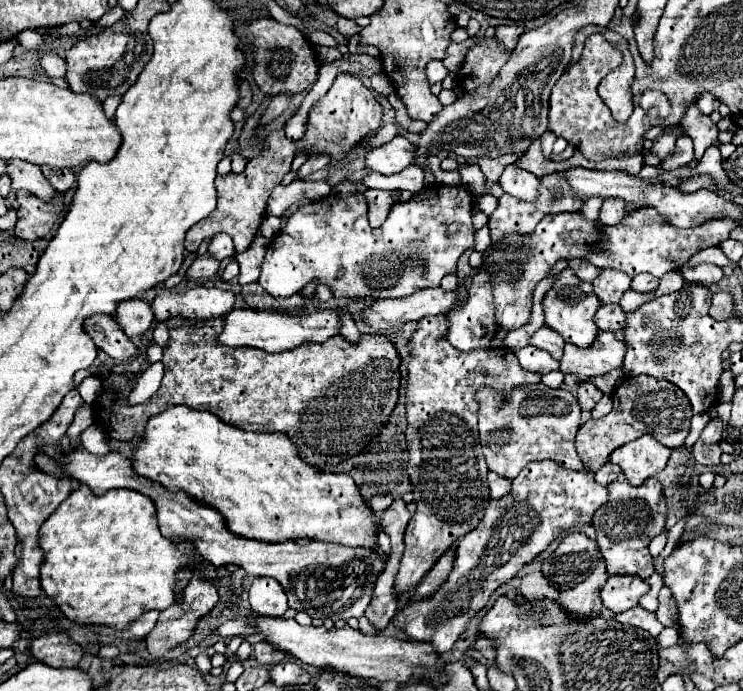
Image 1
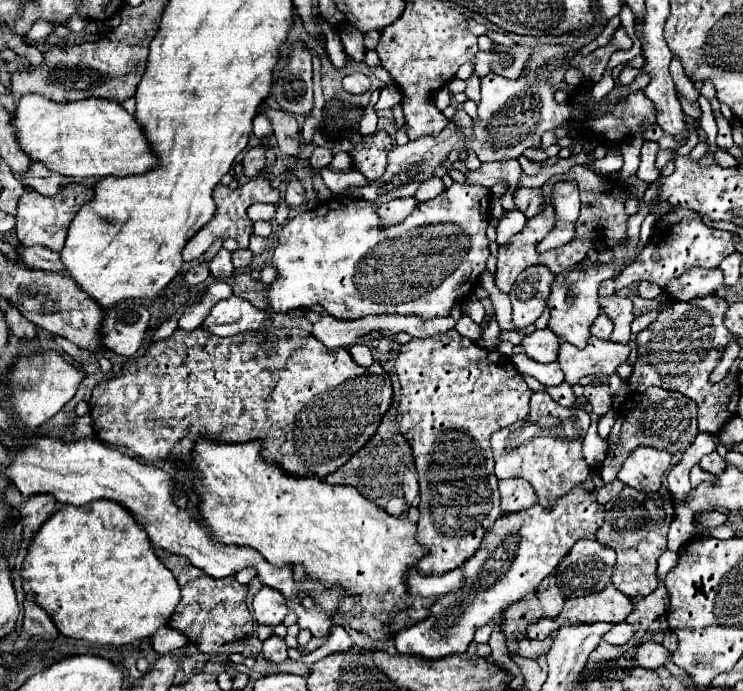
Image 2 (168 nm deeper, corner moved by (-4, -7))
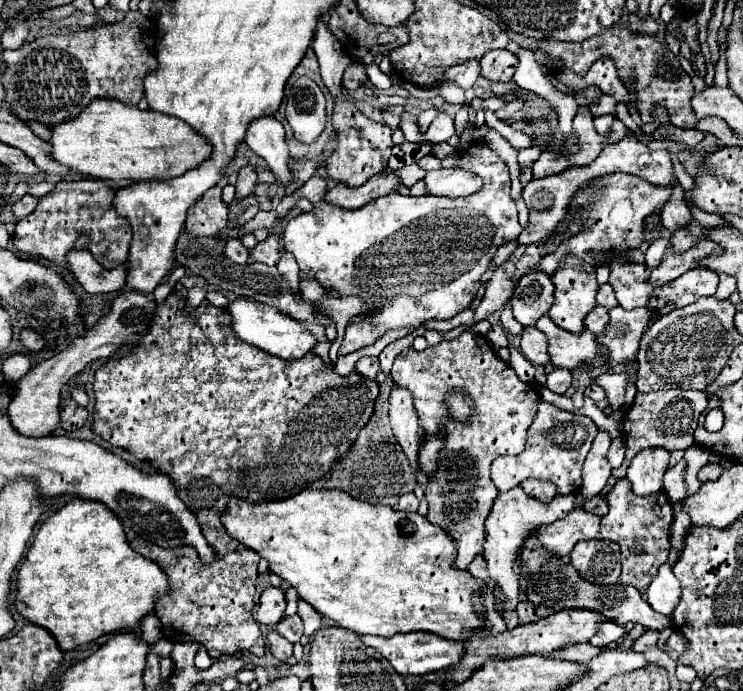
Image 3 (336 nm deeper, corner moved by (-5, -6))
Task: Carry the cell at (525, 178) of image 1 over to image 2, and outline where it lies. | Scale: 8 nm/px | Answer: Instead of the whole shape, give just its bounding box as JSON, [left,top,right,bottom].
[467,159,521,191]

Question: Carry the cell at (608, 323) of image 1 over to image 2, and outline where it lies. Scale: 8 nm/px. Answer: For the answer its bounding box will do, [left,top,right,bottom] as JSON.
[591,313,613,339]

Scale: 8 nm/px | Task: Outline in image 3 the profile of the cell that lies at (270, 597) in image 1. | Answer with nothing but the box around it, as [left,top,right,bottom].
[256,588,286,624]

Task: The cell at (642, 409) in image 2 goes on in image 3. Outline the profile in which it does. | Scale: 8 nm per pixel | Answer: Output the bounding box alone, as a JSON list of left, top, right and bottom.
[612,390,708,478]

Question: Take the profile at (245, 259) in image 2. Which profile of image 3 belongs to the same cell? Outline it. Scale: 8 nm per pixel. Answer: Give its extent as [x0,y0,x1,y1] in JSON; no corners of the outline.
[250,218,284,266]

